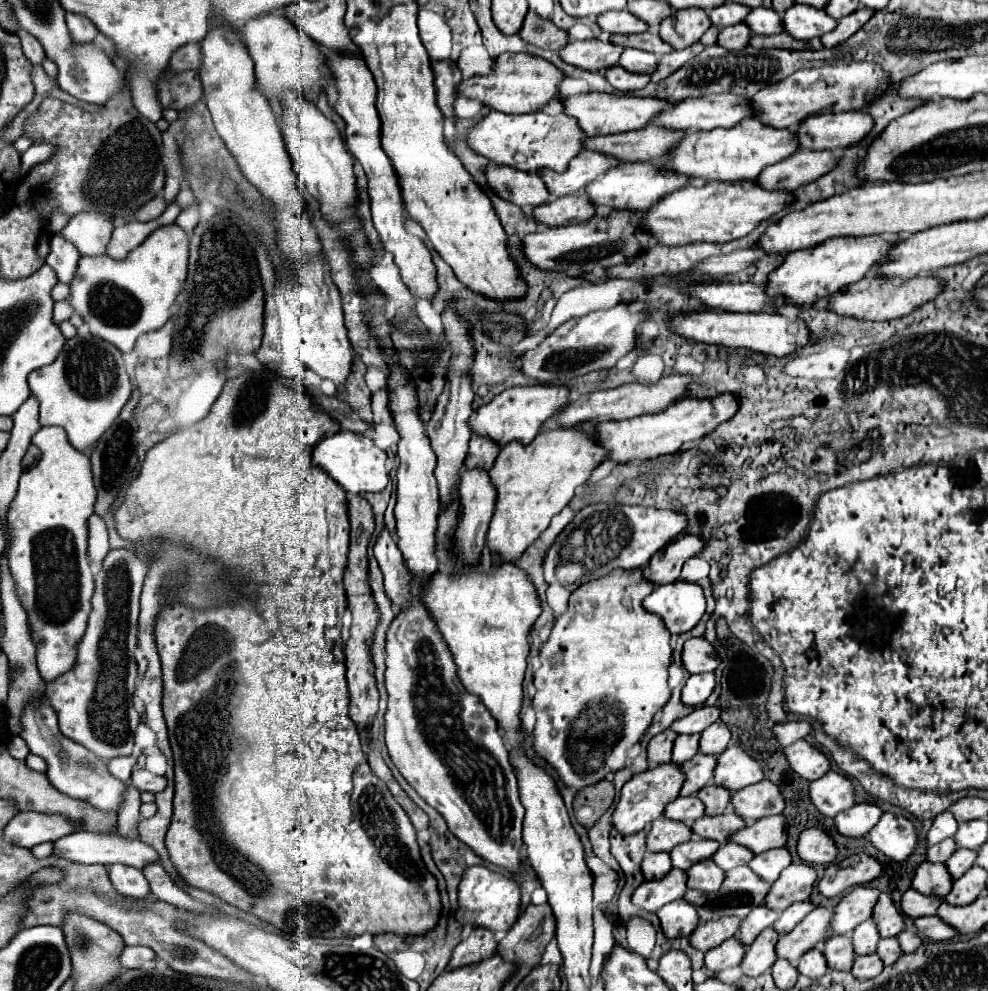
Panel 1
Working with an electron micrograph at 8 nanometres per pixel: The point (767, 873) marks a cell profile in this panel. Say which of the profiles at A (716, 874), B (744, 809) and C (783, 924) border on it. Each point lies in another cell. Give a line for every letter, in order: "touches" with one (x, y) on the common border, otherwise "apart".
A: apart
B: apart
C: apart

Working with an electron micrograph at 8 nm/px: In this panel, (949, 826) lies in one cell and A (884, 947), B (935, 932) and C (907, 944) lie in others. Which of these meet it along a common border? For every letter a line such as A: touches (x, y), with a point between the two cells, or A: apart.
A: apart
B: apart
C: apart

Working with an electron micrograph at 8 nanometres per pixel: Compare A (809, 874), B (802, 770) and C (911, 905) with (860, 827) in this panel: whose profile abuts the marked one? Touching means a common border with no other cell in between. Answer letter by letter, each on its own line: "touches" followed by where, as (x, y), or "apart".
A: apart
B: apart
C: apart

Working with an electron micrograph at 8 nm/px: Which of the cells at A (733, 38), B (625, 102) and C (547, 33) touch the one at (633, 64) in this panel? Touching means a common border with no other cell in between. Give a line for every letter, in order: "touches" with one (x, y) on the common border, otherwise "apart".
A: apart
B: apart
C: apart

